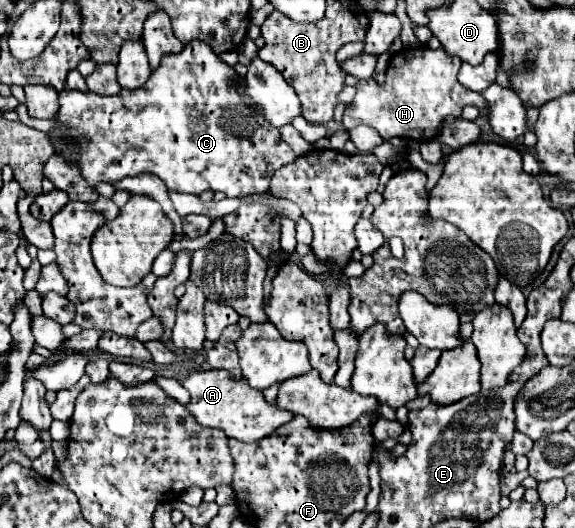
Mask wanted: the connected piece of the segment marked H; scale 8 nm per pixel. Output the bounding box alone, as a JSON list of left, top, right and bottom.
[341,47,485,141]

